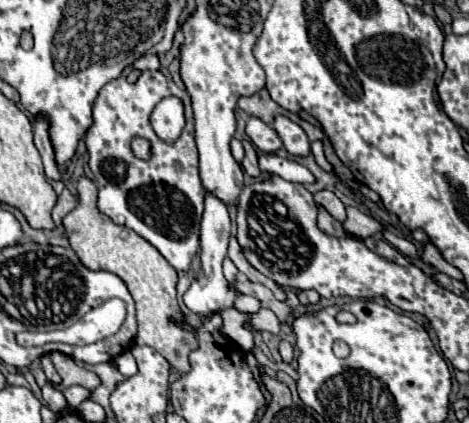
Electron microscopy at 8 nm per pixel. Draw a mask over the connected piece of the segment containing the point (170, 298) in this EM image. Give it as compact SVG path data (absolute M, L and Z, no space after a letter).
M82 176L78 180L78 204L62 220L66 238L72 250L78 254L80 262L88 270L112 272L120 276L122 282L128 286L128 292L136 302L136 320L138 320L138 332L134 336L134 344L146 344L158 350L174 370L186 374L190 370L188 352L196 348L196 338L192 336L192 332L178 328L172 320L174 316L178 320L182 318L176 302L176 278L178 278L176 270L152 244L148 244L130 228L118 226L108 216L104 216L96 208L96 194L98 194L96 184Z

